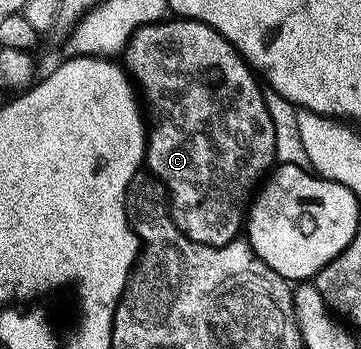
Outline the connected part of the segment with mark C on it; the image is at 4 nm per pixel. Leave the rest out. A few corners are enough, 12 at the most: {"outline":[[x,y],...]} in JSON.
{"outline":[[187,16],[122,66],[146,166],[196,245],[241,233],[276,126],[252,67]]}

